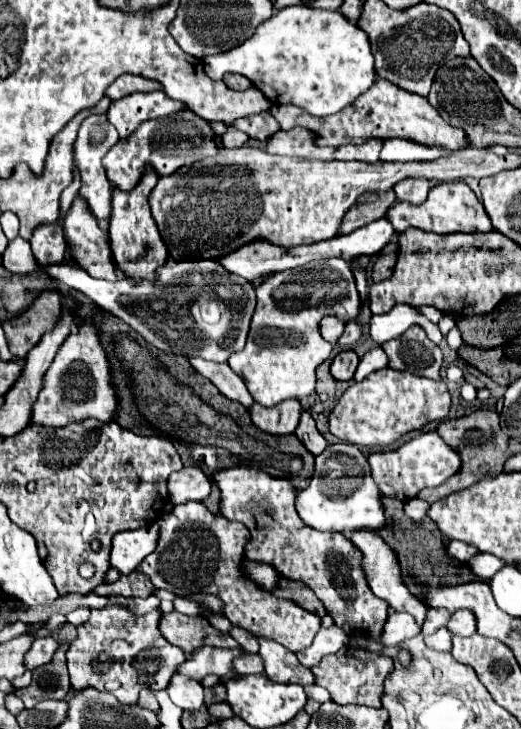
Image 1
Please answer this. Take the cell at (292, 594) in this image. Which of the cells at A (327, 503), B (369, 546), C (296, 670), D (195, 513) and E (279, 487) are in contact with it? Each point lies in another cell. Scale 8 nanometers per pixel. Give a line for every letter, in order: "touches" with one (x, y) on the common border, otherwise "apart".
A: apart
B: apart
C: apart
D: touches (298, 604)
E: touches (308, 588)

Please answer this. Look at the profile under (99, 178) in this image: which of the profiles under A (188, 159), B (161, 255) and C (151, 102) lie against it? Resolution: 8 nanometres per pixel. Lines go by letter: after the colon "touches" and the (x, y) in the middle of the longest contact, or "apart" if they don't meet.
A: touches (104, 167)
B: touches (111, 205)
C: touches (113, 125)

